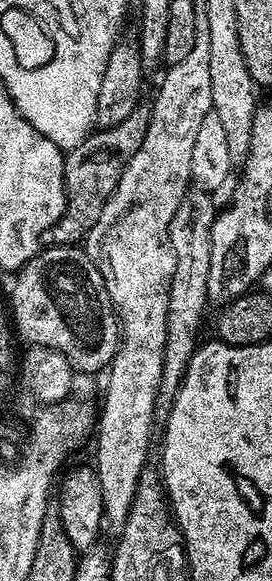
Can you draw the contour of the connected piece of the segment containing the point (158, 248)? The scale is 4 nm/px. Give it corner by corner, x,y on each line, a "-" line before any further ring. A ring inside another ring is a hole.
201,28
197,32
193,52
189,52
189,56
181,60
181,64
166,67
167,75
155,94
155,102
150,103
151,119
145,132
145,140
141,140
141,148
134,150
128,157
121,180
101,212
101,220
93,224
85,239
87,254
95,261
95,266
107,281
107,291
112,304
115,305
115,313
119,316
121,331
119,351
115,353
109,367
111,379
107,382
107,395
103,398
103,406
101,402
101,415
97,420
99,439
95,442
93,467
99,476
101,490
107,490
107,486
123,486
123,490
127,490
127,486
131,486
131,490
137,492
141,472
148,465
151,425
156,425
157,422
155,401
159,395
165,360
169,288
175,267
175,257
171,251
171,222
175,219
181,200
192,185
193,140
197,140
201,120
205,120
205,116
212,113
209,58
210,34
205,28

